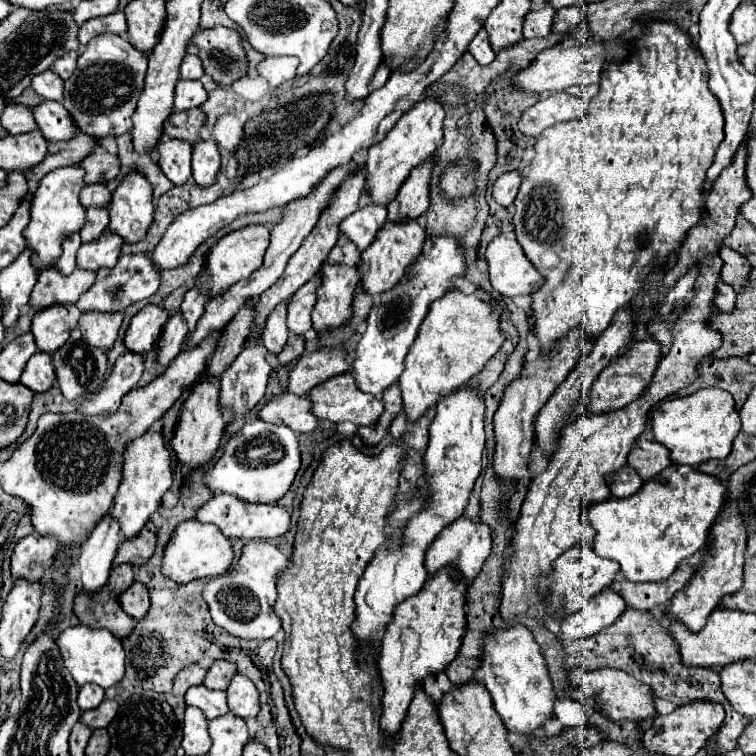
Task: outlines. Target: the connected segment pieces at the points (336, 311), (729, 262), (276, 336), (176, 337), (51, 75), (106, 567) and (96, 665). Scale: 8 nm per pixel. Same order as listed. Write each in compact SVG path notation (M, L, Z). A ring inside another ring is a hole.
M326 263L320 273L324 275L322 277L322 285L318 289L318 301L314 305L314 311L312 311L312 323L314 323L314 331L330 331L330 329L336 329L336 327L342 327L342 325L348 325L350 319L352 319L352 299L354 299L354 291L356 291L356 285L360 281L360 273L358 269L354 267L348 267L344 263Z
M728 247L720 249L720 257L724 261L722 281L726 281L728 285L732 285L736 289L748 287L750 285L750 271L752 271L750 261L746 257L742 257L740 253L734 253Z
M286 303L278 305L274 313L266 321L266 331L262 333L264 347L270 353L280 353L288 341L288 327L286 327Z
M176 313L168 319L162 337L158 341L158 353L156 353L156 361L162 367L168 367L168 363L182 351L182 341L186 337L186 323L182 321L182 315Z
M52 69L36 75L32 79L32 87L44 99L52 99L52 101L64 99L64 81Z
M110 517L100 521L94 527L92 535L82 543L78 567L82 571L82 583L88 595L98 593L108 583L112 561L120 543L122 535L118 533L118 523L110 521Z
M76 625L76 627L64 629L56 641L60 645L60 653L64 657L66 669L70 671L70 675L74 677L74 681L78 685L84 685L84 687L80 687L78 707L82 711L96 709L104 701L104 689L118 685L124 677L126 651L122 647L122 641L116 639L108 629L92 629L86 625ZM86 683L94 683L94 685L86 685Z

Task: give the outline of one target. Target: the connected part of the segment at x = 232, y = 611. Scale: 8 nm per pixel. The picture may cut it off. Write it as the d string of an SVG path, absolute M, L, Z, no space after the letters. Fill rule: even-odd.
M250 541L242 549L240 561L222 577L214 577L204 585L204 599L216 625L242 639L270 639L282 629L282 621L274 613L278 585L278 547L266 541Z

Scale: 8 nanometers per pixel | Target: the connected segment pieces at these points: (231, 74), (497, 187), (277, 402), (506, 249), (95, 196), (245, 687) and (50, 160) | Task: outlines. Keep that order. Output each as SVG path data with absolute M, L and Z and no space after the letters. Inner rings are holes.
M214 27L214 29L206 29L206 31L198 31L194 39L190 39L188 45L188 53L198 55L202 59L204 71L218 83L224 87L230 87L234 81L238 81L240 77L248 75L248 57L246 51L242 47L242 35L236 29L228 29L228 27Z
M510 171L510 173L504 173L496 183L494 183L494 199L508 207L514 203L516 195L518 195L518 189L520 189L520 171Z
M282 393L262 407L260 417L274 425L288 425L296 433L312 433L318 427L318 417L312 413L308 397Z
M504 235L496 237L486 247L486 261L492 287L504 297L530 295L542 285L542 275L530 267L518 241L510 241Z
M98 183L98 185L86 185L80 193L80 203L88 209L88 207L96 207L96 209L108 209L112 201L112 193L106 185Z
M238 673L230 681L230 687L226 689L226 693L228 693L230 711L234 715L248 719L248 717L256 717L260 713L260 693L248 677Z
M80 133L78 137L74 137L74 141L68 141L66 145L54 145L54 143L50 143L50 153L46 155L46 161L42 161L42 165L38 165L38 169L34 169L34 171L30 169L30 173L24 173L24 175L26 175L26 179L30 175L36 177L36 179L28 179L30 183L38 181L38 179L42 179L46 173L50 173L54 169L80 163L98 145L100 145L100 141L96 137L92 137L92 135L86 135L86 133Z

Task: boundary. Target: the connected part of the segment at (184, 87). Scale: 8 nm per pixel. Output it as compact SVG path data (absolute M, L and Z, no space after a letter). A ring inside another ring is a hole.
M180 79L176 83L176 97L174 97L174 109L176 111L190 111L200 107L208 99L206 89L200 81L184 81Z

